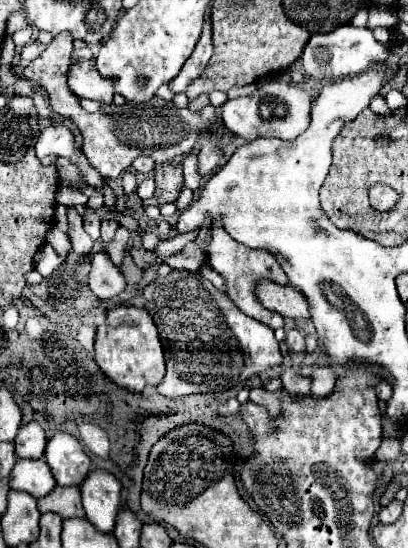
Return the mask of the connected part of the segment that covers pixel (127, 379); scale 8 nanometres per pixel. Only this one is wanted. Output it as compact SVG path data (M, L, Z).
M123 304L109 310L105 314L105 324L97 326L95 362L107 378L131 392L141 392L147 384L157 386L165 376L165 360L159 332L151 314L145 308Z

